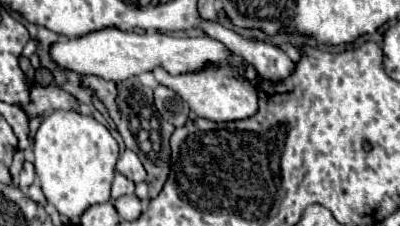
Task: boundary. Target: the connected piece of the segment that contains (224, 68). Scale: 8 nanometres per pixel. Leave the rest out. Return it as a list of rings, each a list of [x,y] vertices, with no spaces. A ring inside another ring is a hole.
[[[206,65],[206,69],[200,69],[198,73],[182,73],[182,75],[170,75],[166,73],[166,69],[158,67],[154,69],[154,77],[158,83],[176,91],[198,117],[224,123],[234,119],[246,119],[258,111],[258,97],[254,85],[242,79],[242,75],[234,73],[228,65]]]

